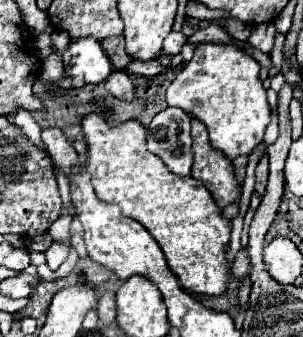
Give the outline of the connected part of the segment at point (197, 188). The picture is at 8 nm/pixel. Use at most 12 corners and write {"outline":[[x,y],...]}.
{"outline":[[82,118],[96,196],[160,244],[188,294],[228,290],[232,222],[148,152],[146,130]]}

